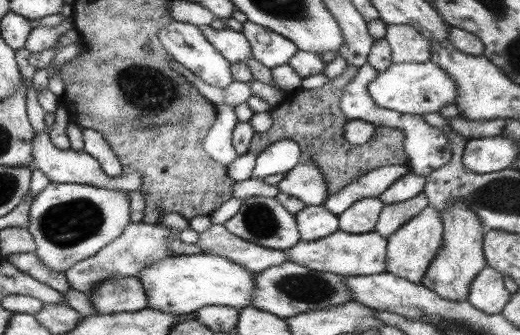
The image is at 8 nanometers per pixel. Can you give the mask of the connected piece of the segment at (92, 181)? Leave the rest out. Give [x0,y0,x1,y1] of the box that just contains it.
[30,130,142,192]

